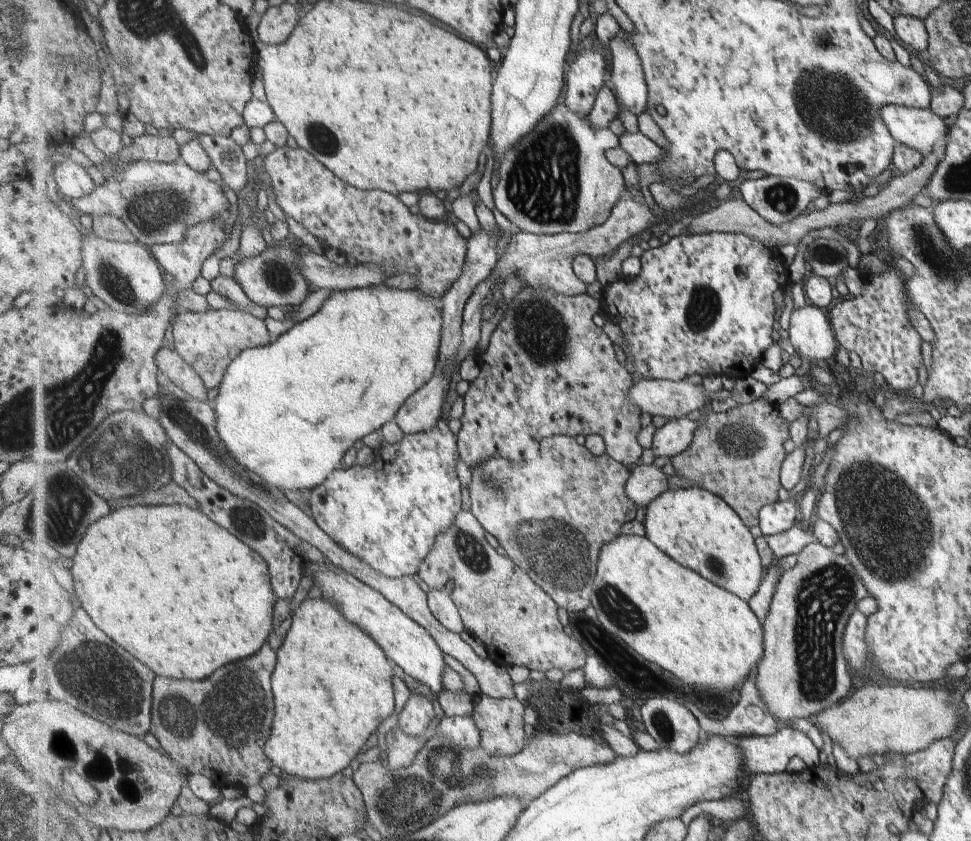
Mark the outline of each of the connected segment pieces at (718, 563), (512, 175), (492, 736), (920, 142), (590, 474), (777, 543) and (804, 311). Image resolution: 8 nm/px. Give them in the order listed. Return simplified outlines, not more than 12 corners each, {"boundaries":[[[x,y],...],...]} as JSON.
{"boundaries":[[[698,484],[649,504],[647,535],[750,602],[767,574],[757,538]],[[560,104],[502,164],[514,229],[587,233],[628,193],[621,136]],[[484,693],[472,716],[495,757],[526,748],[526,706]],[[884,105],[900,144],[928,156],[946,141],[944,118],[931,107]],[[576,437],[472,467],[470,511],[588,610],[633,468]],[[801,525],[766,538],[778,560],[820,543]],[[810,302],[793,312],[790,340],[803,357],[832,362],[831,317]]]}

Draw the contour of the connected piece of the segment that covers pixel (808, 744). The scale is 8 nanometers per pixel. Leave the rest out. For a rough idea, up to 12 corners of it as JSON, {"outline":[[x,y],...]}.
{"outline":[[784,727],[774,736],[743,736],[750,777],[788,771],[796,757],[822,761],[812,738]]}

